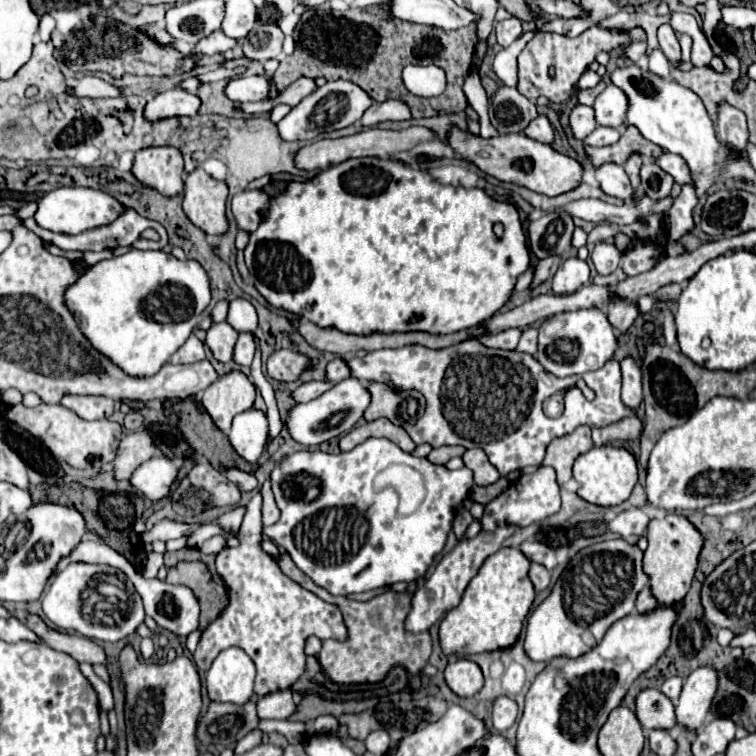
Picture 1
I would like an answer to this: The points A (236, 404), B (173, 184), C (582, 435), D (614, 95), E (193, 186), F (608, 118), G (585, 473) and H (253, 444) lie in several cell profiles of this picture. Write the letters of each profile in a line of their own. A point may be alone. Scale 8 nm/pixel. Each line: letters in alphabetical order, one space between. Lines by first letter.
A
B
C
D F
E
G
H

